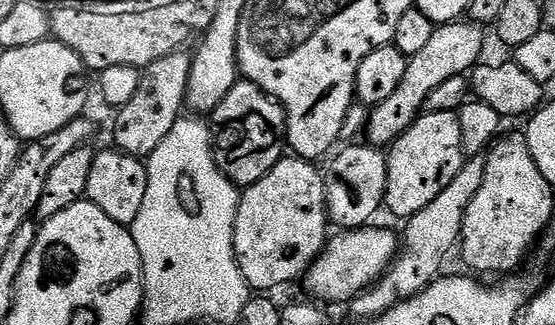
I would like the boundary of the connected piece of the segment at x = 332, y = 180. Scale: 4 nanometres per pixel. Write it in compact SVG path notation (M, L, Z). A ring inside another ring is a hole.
M369 143L350 145L347 149L341 149L333 154L334 162L324 169L326 212L329 220L339 225L339 230L361 229L369 226L373 222L370 220L378 212L381 214L384 209L388 183L386 153Z

